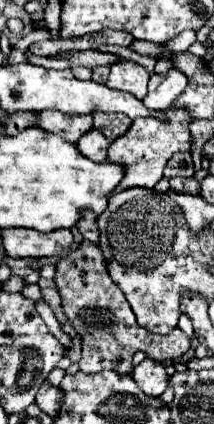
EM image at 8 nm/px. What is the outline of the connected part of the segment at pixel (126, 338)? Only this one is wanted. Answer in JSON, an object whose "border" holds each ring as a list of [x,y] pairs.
{"border":[[[83,240],[77,250],[63,256],[57,264],[55,282],[63,298],[65,314],[83,338],[83,356],[79,360],[81,372],[95,374],[101,370],[115,370],[119,374],[129,374],[129,370],[133,368],[131,358],[139,350],[157,362],[177,360],[189,350],[189,336],[181,328],[173,330],[167,336],[161,336],[143,330],[135,322],[129,302],[123,298],[123,292],[107,274],[107,260],[97,244]]]}

